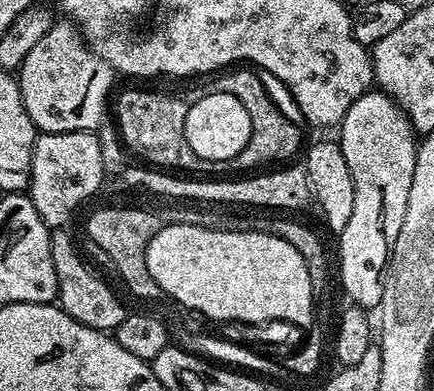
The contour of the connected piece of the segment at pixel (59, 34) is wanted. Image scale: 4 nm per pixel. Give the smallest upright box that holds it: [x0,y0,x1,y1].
[17,22,113,132]

